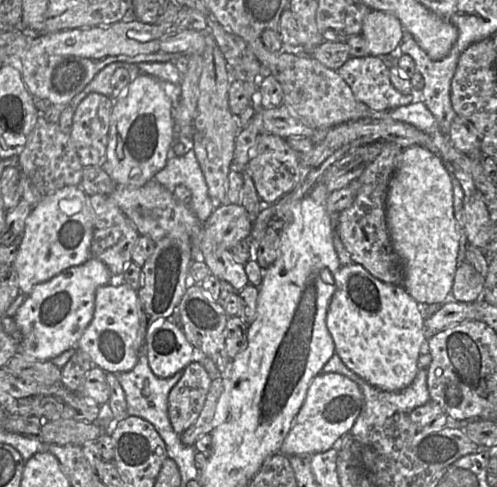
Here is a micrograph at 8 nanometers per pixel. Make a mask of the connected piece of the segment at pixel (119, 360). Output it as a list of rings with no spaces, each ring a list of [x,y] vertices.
[[[125,282],[119,286],[110,284],[99,286],[95,293],[95,310],[93,318],[79,339],[77,348],[81,349],[90,357],[93,366],[97,366],[105,372],[129,372],[135,367],[139,358],[138,330],[139,315],[136,291]]]

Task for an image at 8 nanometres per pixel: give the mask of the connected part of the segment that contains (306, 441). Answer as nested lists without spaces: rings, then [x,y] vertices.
[[[320,373],[311,381],[305,400],[279,452],[292,455],[313,455],[326,452],[334,443],[349,433],[364,404],[359,386],[338,373]]]

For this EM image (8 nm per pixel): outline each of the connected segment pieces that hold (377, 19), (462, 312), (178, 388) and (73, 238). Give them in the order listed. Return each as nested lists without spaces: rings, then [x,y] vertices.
[[[371,10],[363,20],[362,35],[372,56],[384,57],[394,52],[403,38],[403,26],[394,15]]]
[[[449,302],[425,320],[425,337],[429,339],[438,332],[466,320],[478,320],[478,311],[474,303]]]
[[[197,361],[191,362],[168,396],[168,416],[177,434],[187,430],[203,409],[210,383],[206,369]]]
[[[67,186],[44,196],[25,221],[21,244],[12,267],[20,293],[29,295],[35,285],[47,282],[64,270],[91,258],[93,210],[89,196],[77,186]]]

